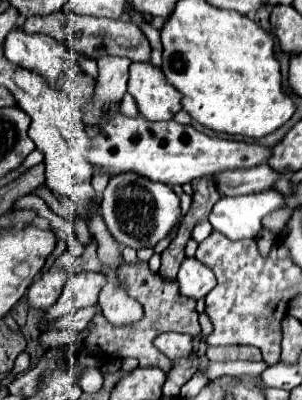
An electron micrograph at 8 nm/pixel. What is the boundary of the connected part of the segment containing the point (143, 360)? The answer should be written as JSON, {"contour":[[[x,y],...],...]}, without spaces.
{"contour":[[[137,260],[133,264],[123,262],[121,274],[117,274],[117,276],[121,278],[125,292],[129,296],[133,296],[145,308],[145,316],[143,316],[143,320],[139,320],[131,326],[113,326],[111,322],[105,322],[105,316],[101,314],[101,308],[99,308],[97,314],[93,316],[93,322],[89,322],[89,326],[79,332],[79,342],[83,344],[83,350],[93,354],[95,358],[99,358],[101,364],[107,364],[113,360],[123,360],[123,358],[137,358],[141,368],[161,368],[165,374],[169,374],[173,362],[169,358],[165,358],[153,346],[153,340],[165,332],[181,332],[181,334],[189,334],[189,336],[201,334],[199,312],[195,308],[197,302],[193,302],[193,298],[185,298],[179,292],[177,280],[165,280],[159,272],[153,272],[149,268],[149,262],[143,262],[143,260]]]}

